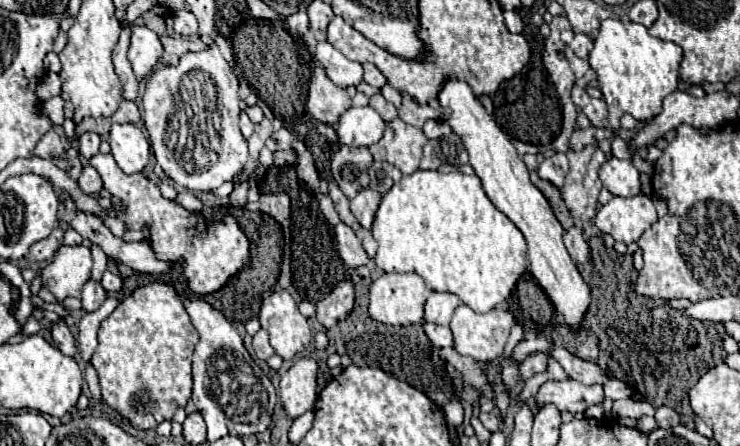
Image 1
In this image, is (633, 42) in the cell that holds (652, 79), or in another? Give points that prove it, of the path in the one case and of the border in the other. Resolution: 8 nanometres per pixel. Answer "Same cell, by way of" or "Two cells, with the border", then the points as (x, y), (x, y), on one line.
Same cell, by way of (639, 61)

